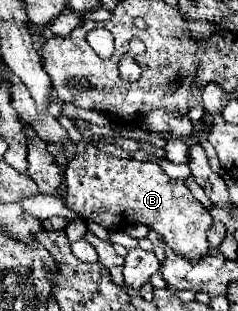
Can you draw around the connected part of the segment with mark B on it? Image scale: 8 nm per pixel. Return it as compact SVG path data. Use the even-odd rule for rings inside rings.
M87 144L83 152L73 156L65 170L65 204L83 220L93 220L107 230L125 226L125 222L141 222L159 232L178 254L185 254L187 244L196 244L195 254L187 256L191 262L200 260L209 247L207 231L213 223L210 211L195 202L183 180L167 176L163 168L151 160L115 158Z

